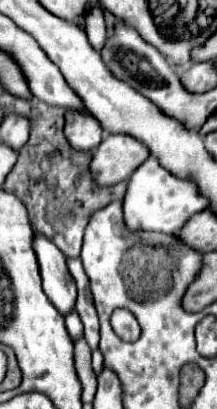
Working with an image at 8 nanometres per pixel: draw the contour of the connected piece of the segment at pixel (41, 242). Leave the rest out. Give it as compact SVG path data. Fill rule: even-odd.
M37 231L33 235L33 251L39 261L45 295L61 311L61 315L73 311L77 299L77 287L67 269L65 255L57 249L57 245L53 245L43 233Z

